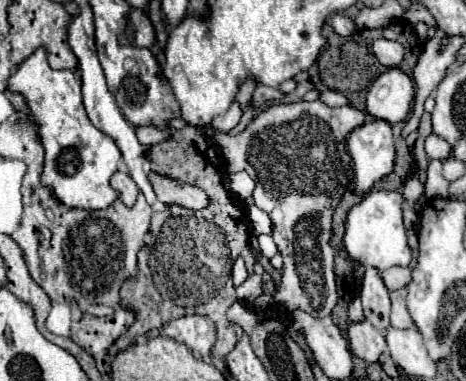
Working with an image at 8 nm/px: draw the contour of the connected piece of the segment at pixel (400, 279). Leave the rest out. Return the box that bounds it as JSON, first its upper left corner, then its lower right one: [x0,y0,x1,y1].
[384,267,410,291]

